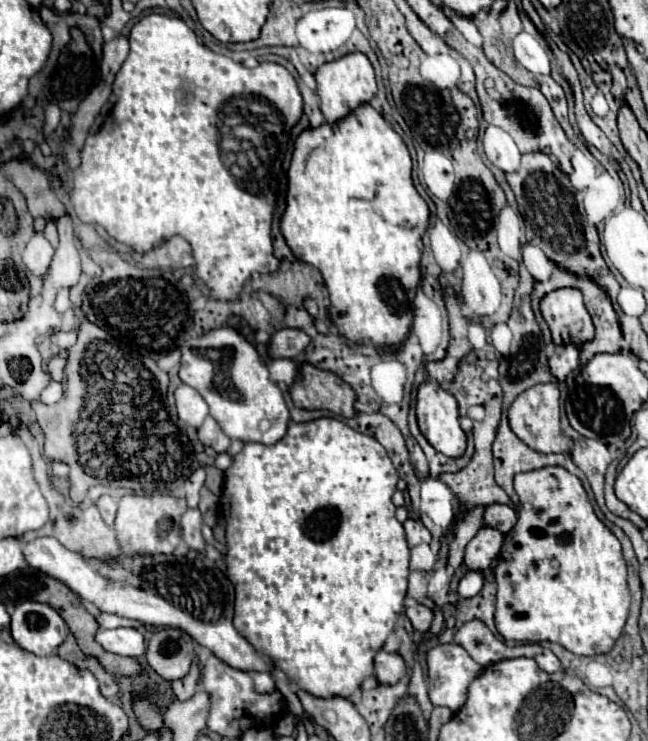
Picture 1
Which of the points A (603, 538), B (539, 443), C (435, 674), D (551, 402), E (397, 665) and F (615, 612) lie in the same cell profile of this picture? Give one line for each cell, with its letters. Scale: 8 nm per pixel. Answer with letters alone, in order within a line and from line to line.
A F
B D
C
E

